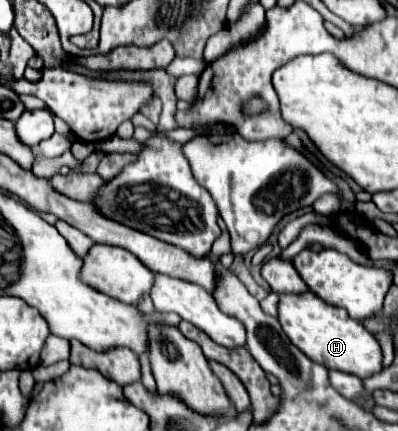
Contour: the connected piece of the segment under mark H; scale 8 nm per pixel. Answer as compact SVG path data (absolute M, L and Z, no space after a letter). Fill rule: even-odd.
M279 294L279 314L277 314L283 332L287 338L311 360L323 364L329 370L341 370L347 374L355 374L357 378L367 378L375 372L381 372L381 348L371 332L367 332L359 322L347 318L347 310L339 310L337 306L327 306L327 302L315 298L315 294Z

